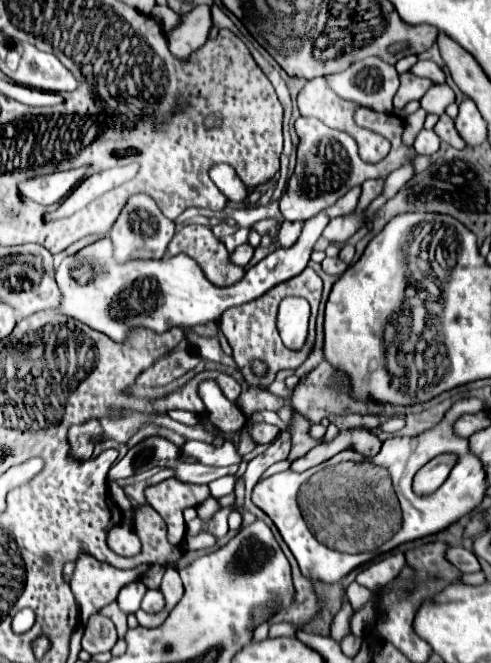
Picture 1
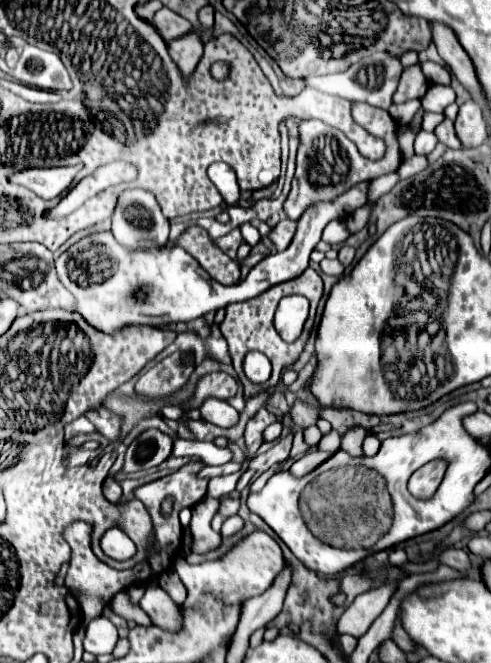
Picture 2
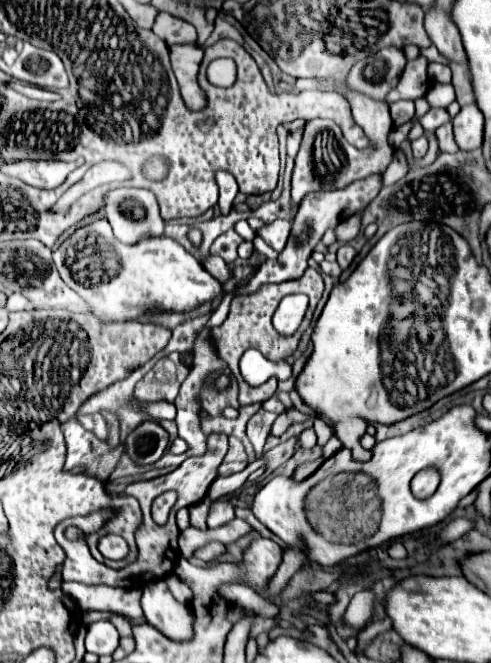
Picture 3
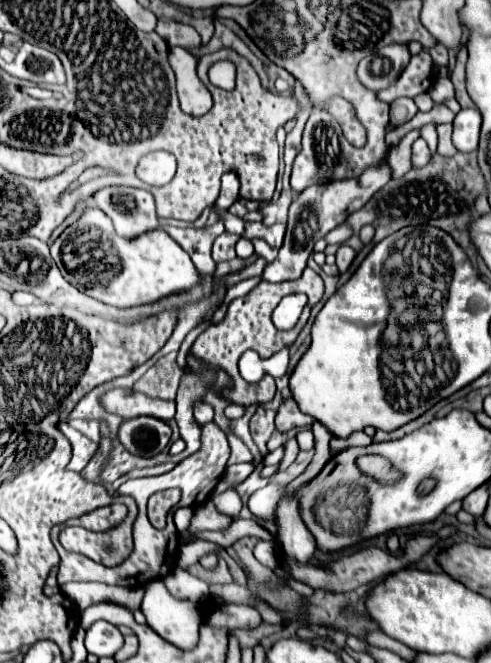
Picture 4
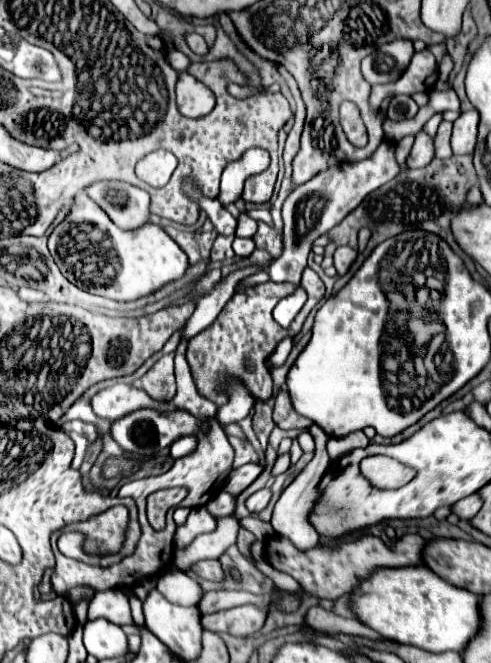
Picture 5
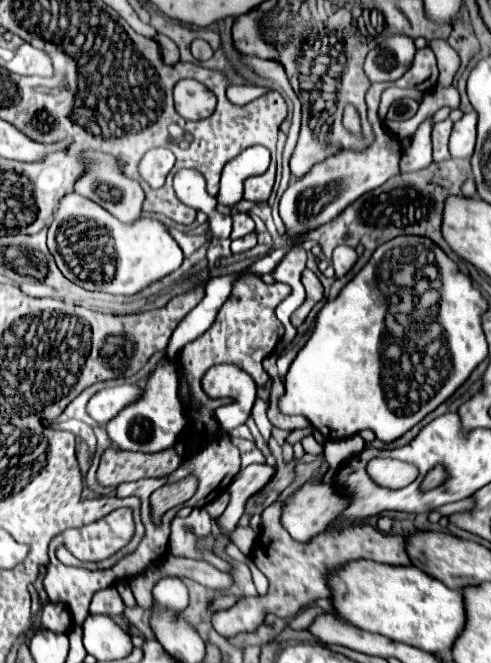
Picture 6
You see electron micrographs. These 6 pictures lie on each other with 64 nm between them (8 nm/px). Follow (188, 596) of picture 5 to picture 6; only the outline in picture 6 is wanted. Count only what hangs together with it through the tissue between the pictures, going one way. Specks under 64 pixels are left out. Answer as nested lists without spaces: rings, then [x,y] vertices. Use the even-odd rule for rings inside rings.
[[[162,578],[152,588],[152,598],[160,608],[166,608],[178,614],[188,604],[188,588],[180,578]]]

